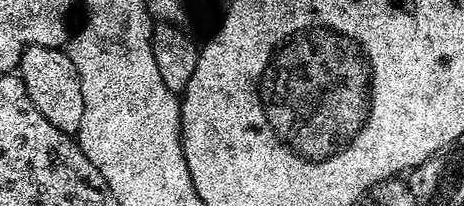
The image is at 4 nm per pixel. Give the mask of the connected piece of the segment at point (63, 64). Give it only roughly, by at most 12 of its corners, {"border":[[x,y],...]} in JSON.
{"border":[[29,46],[17,73],[49,124],[78,135],[81,76],[66,49]]}

